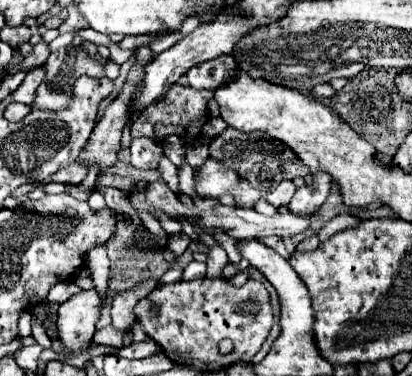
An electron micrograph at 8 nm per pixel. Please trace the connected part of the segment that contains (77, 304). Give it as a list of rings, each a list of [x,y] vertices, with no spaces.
[[[83,290],[59,306],[57,334],[67,352],[79,352],[89,346],[95,334],[95,322],[99,320],[99,306],[101,306],[101,296],[97,294],[97,290]]]

